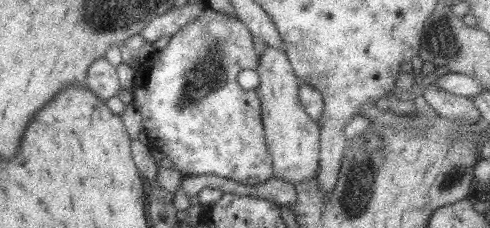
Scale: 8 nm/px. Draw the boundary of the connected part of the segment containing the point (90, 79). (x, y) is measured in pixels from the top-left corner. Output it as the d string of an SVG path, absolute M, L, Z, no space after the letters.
M105 56L95 59L89 66L89 72L87 72L85 80L87 88L104 101L117 96L122 88L119 85L116 69L107 61Z

